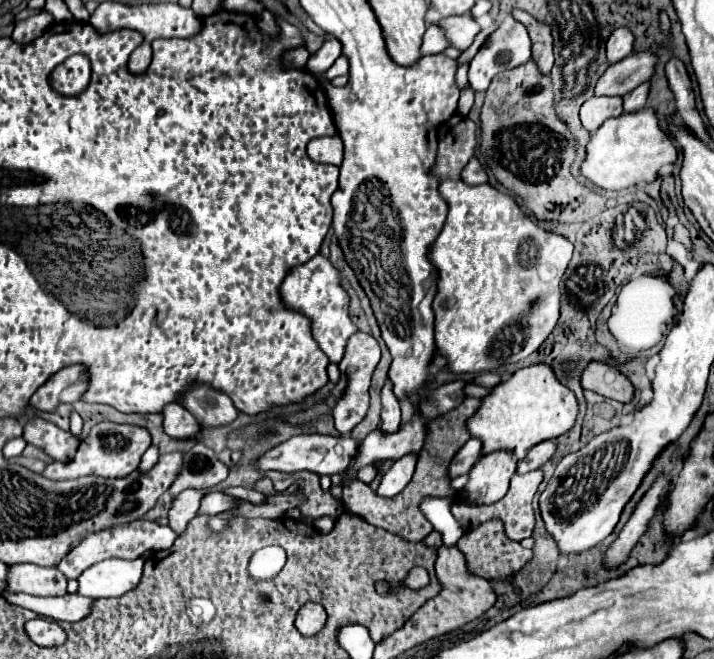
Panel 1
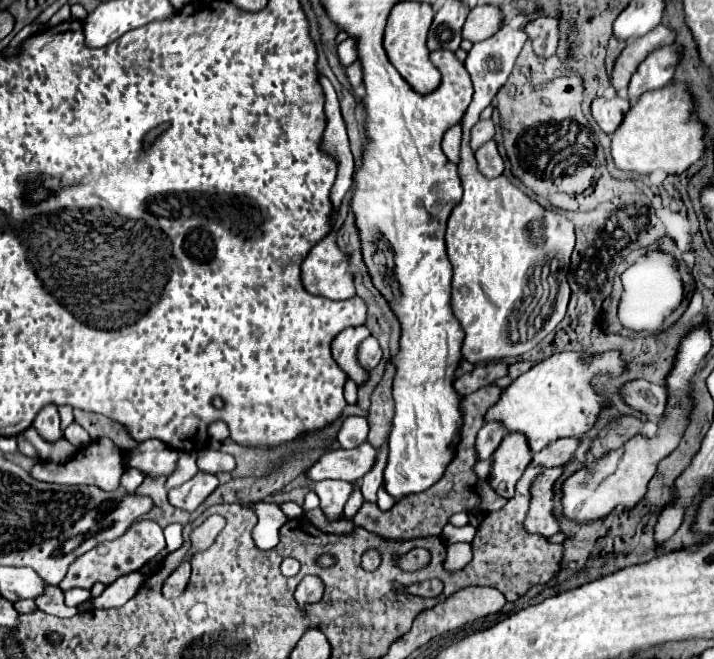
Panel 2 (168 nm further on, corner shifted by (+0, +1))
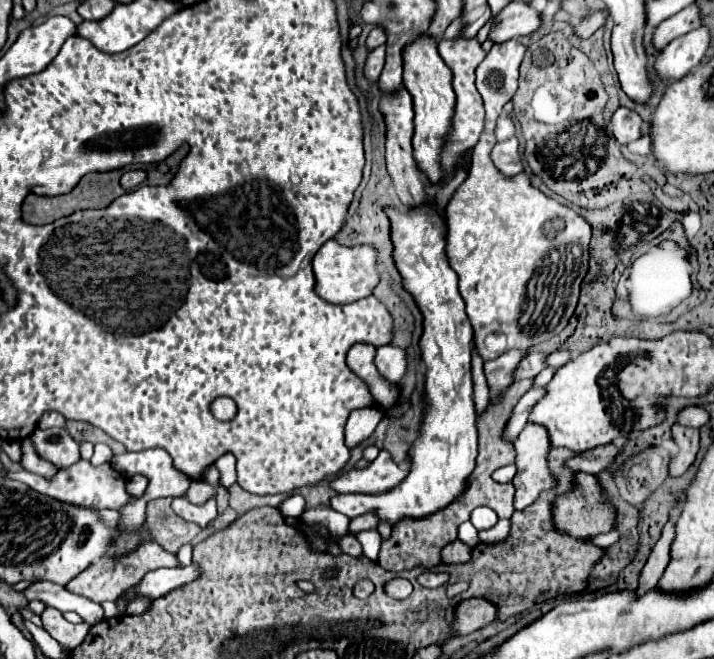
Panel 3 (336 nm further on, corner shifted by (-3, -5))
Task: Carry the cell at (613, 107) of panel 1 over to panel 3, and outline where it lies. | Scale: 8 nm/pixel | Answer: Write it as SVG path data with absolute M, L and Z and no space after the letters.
M619 107L613 115L611 115L611 133L615 135L615 139L621 145L627 145L635 139L641 137L641 127L643 127L643 119L627 107Z

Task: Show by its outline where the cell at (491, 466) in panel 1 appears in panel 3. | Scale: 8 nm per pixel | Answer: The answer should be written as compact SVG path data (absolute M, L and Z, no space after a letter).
M527 423L525 429L513 443L517 457L517 475L513 477L515 485L515 509L523 509L531 505L537 495L545 489L553 487L553 477L547 467L547 451L551 445L547 443L547 431L537 427L535 423Z

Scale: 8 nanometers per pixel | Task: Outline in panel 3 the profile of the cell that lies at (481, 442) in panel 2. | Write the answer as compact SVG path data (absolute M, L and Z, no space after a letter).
M529 389L529 391L519 399L519 403L513 407L511 417L509 417L509 421L507 421L505 429L503 429L503 435L501 435L503 441L513 443L513 441L517 439L517 435L521 433L521 429L523 429L525 423L527 423L527 415L529 415L533 403L539 401L539 395L543 395L543 389Z

